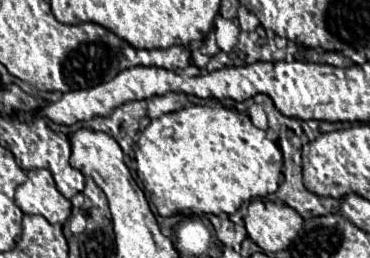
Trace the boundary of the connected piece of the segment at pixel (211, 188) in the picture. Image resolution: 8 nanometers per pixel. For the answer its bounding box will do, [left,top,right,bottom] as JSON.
[134,105,283,217]

